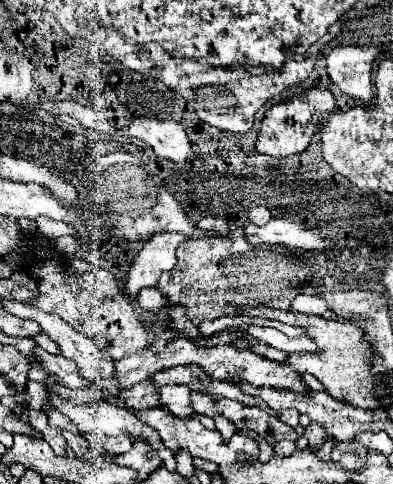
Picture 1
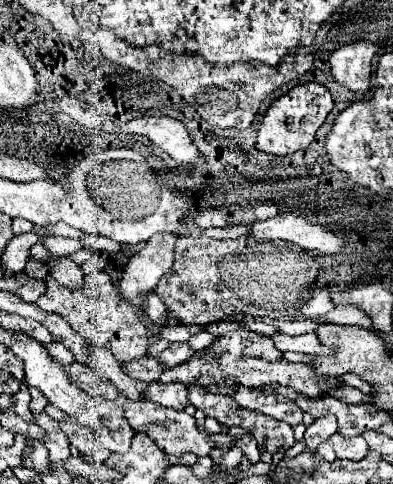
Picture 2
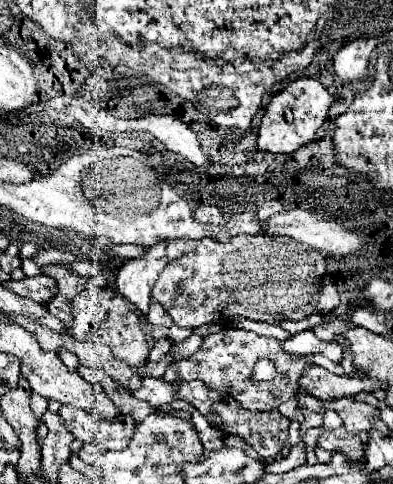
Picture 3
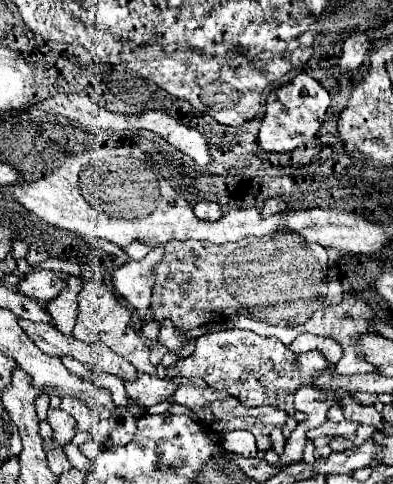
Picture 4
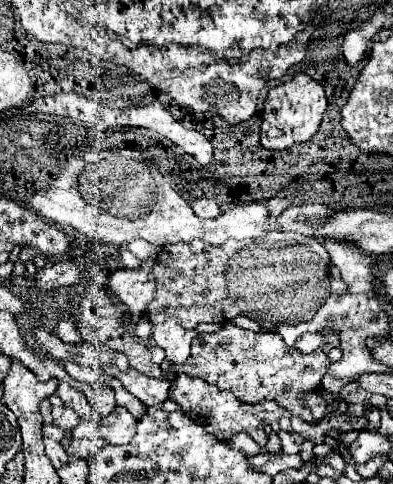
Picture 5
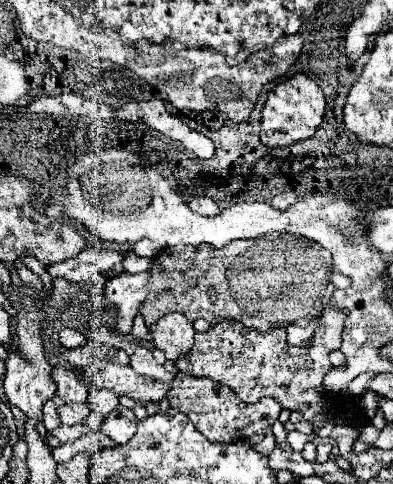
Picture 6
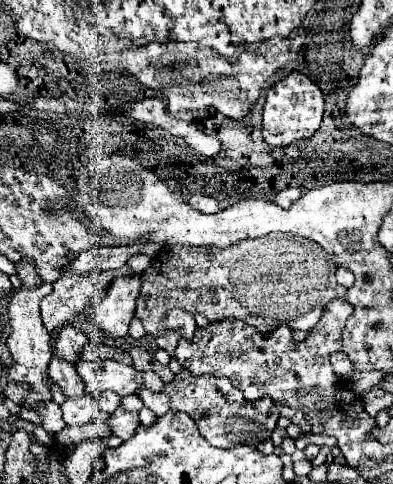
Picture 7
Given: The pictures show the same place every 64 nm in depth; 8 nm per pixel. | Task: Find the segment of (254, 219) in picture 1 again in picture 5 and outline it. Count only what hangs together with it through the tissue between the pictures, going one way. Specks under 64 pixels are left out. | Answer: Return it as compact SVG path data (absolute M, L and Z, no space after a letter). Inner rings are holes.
M274 196L274 198L270 198L267 201L267 208L270 208L270 212L274 214L274 216L278 216L278 214L282 214L288 206L290 206L290 200L288 198L278 198L278 196Z

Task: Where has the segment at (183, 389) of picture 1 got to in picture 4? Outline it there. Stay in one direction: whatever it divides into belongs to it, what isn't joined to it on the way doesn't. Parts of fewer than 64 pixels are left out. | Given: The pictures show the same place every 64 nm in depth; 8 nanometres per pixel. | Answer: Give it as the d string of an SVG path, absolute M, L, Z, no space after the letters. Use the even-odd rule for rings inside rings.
M140 374L136 380L124 380L124 384L128 396L146 408L172 400L174 390L178 388L178 380L164 380L148 374Z

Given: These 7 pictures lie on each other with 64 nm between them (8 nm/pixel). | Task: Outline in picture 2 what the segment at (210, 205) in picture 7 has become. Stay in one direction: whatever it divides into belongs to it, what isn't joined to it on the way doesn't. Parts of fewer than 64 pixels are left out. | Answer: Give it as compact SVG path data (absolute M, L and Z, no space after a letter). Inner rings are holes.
M208 208L208 210L200 210L196 216L196 224L202 228L210 228L210 226L228 226L226 224L226 216L216 210L216 208Z

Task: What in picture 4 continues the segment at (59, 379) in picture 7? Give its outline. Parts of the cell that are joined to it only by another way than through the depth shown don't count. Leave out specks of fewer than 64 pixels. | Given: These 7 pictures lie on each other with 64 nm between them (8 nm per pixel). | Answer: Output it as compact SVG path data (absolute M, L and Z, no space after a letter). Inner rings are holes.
M64 396L60 408L66 410L66 412L70 412L70 414L74 416L74 420L76 420L76 428L78 428L78 430L90 430L94 418L92 418L92 410L90 410L84 402L80 402L80 400L72 400L70 396Z

